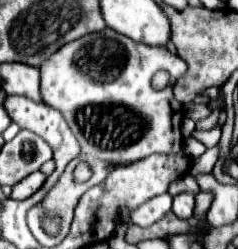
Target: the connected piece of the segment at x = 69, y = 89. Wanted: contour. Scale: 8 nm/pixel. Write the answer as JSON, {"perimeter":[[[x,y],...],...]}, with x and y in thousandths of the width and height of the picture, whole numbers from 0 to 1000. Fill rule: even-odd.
{"perimeter":[[[441,112],[282,169],[214,217],[164,281],[172,402],[265,458],[340,586],[324,643],[273,675],[248,755],[223,755],[214,795],[164,819],[164,859],[239,867],[273,924],[298,908],[298,859],[332,787],[458,707],[458,659],[559,659],[634,618],[744,618],[769,602],[752,522],[769,458],[727,394],[718,337],[777,297],[786,257],[693,185],[618,185]],[[668,281],[702,281],[718,305],[718,337],[693,361],[634,345],[634,313]],[[332,643],[357,643],[391,675],[391,707],[366,731],[307,723],[307,683]]]}

